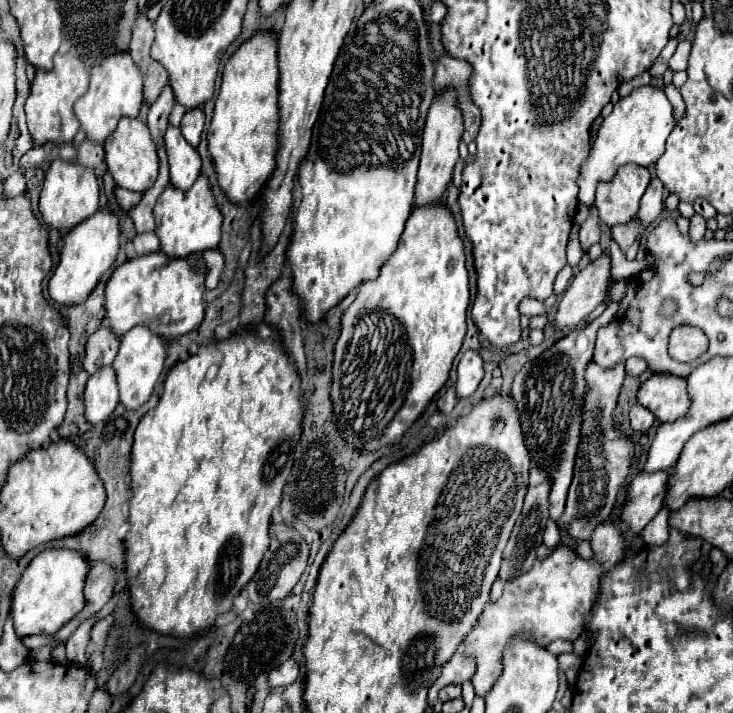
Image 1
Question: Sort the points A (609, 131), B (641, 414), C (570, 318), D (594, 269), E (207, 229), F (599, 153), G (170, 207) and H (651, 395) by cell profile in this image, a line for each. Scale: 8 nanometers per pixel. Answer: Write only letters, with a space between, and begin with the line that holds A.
A F
B
C D
E G
H

